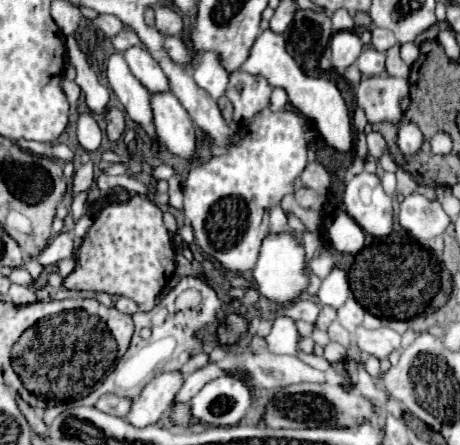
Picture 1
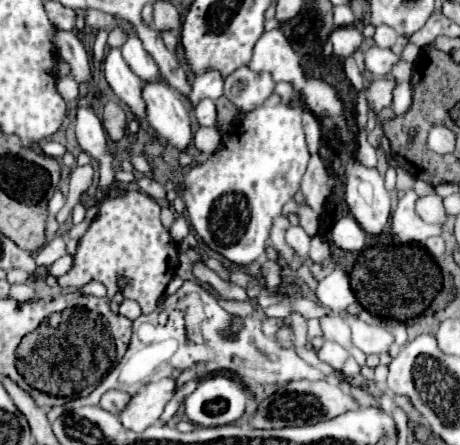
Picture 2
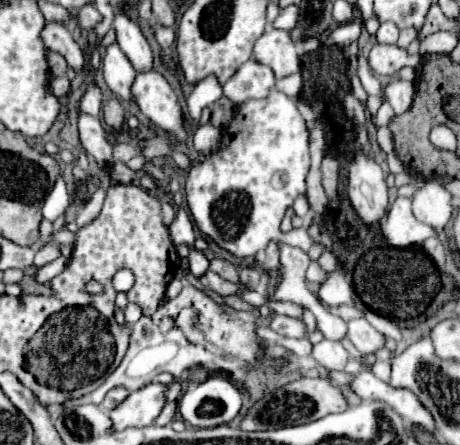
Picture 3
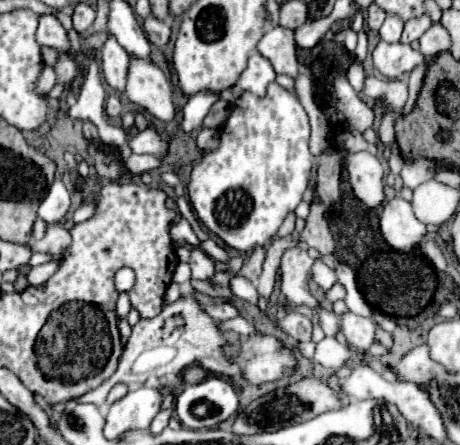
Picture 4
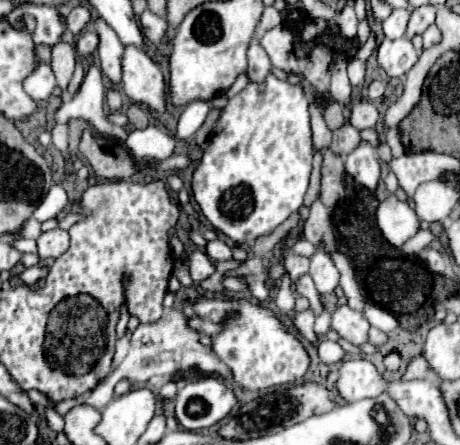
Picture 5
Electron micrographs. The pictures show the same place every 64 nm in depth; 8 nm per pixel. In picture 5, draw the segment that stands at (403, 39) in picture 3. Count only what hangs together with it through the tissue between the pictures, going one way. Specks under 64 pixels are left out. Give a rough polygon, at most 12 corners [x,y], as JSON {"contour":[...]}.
{"contour":[[434,4],[416,8],[406,36],[422,34],[436,18]]}

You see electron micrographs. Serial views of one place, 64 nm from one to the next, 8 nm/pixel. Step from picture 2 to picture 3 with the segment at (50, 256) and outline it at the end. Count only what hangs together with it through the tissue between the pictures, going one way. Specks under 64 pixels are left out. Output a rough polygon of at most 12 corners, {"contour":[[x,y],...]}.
{"contour":[[54,242],[38,250],[34,266],[56,260],[60,256],[60,246]]}

